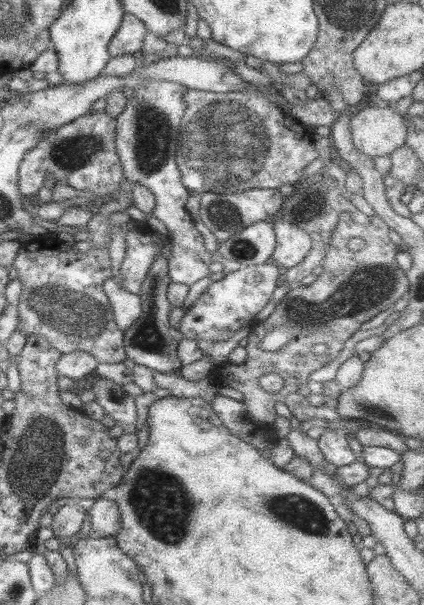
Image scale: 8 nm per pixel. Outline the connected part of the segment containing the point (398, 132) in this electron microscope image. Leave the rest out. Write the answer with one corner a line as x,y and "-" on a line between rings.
364,104
350,120
351,141
368,157
388,156
405,145
407,125
394,107

